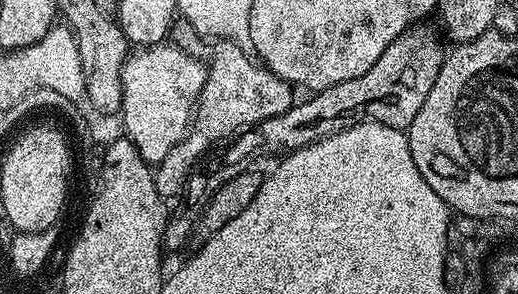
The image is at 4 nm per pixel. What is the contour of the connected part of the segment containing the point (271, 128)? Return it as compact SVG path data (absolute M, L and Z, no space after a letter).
M410 26L403 34L399 34L399 38L395 38L395 42L391 42L391 46L383 50L379 62L375 62L375 66L371 66L367 74L359 74L359 78L347 78L347 82L339 82L321 92L313 92L310 100L305 100L302 104L301 101L294 103L283 114L267 118L263 123L242 131L228 145L230 148L226 150L222 160L215 161L206 172L194 171L187 181L189 197L186 198L185 205L174 216L172 213L166 219L164 247L168 251L170 248L177 252L185 243L190 243L193 227L197 225L201 210L212 198L214 190L242 172L248 165L245 163L260 152L274 152L277 158L284 158L290 152L298 152L316 140L334 136L344 128L356 124L382 124L408 130L411 122L415 122L415 114L419 114L419 106L427 102L431 86L435 86L435 78L443 59L436 34L429 28L421 27L425 26Z

